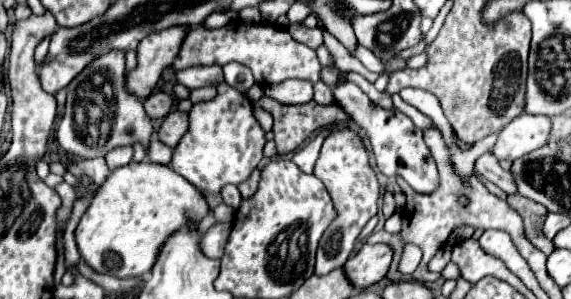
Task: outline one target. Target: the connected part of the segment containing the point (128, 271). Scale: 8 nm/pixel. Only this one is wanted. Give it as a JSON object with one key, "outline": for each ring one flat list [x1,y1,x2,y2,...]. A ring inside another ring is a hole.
{"outline":[[136,163,114,169,102,183,76,229,82,259,96,271,126,277,146,277,158,259,162,243,180,227,196,227,210,211,208,199,168,165]]}

